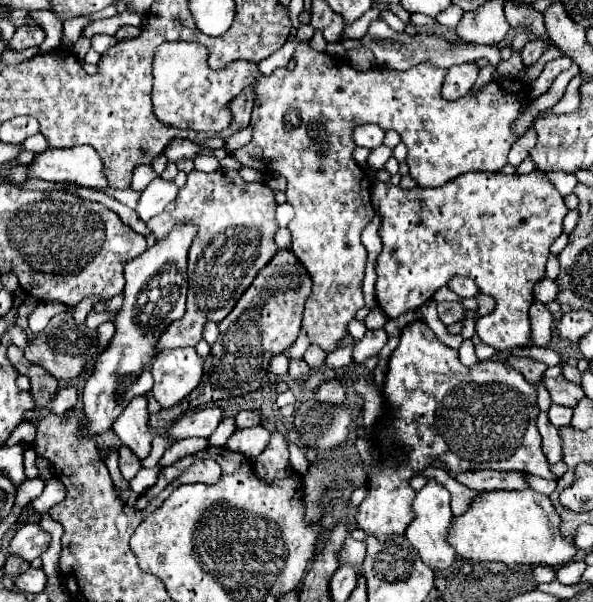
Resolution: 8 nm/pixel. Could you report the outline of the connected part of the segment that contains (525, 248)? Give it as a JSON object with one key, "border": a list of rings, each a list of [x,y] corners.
{"border":[[[535,170],[531,174],[505,176],[501,172],[467,172],[439,188],[413,188],[401,190],[389,182],[375,182],[371,202],[381,212],[379,236],[383,250],[375,262],[377,282],[375,298],[387,318],[397,318],[407,310],[421,308],[433,294],[447,284],[455,274],[473,278],[483,294],[495,298],[497,306],[489,316],[477,320],[477,334],[483,344],[493,346],[497,352],[509,352],[517,346],[533,344],[529,308],[533,304],[533,286],[545,278],[545,264],[549,246],[563,232],[563,218],[567,206],[563,196],[547,180],[547,174]]]}

